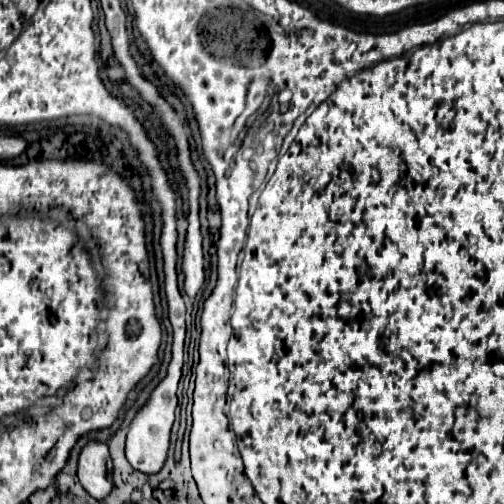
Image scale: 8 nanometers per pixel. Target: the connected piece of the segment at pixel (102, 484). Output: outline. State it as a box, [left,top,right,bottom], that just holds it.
[77,442,113,500]

